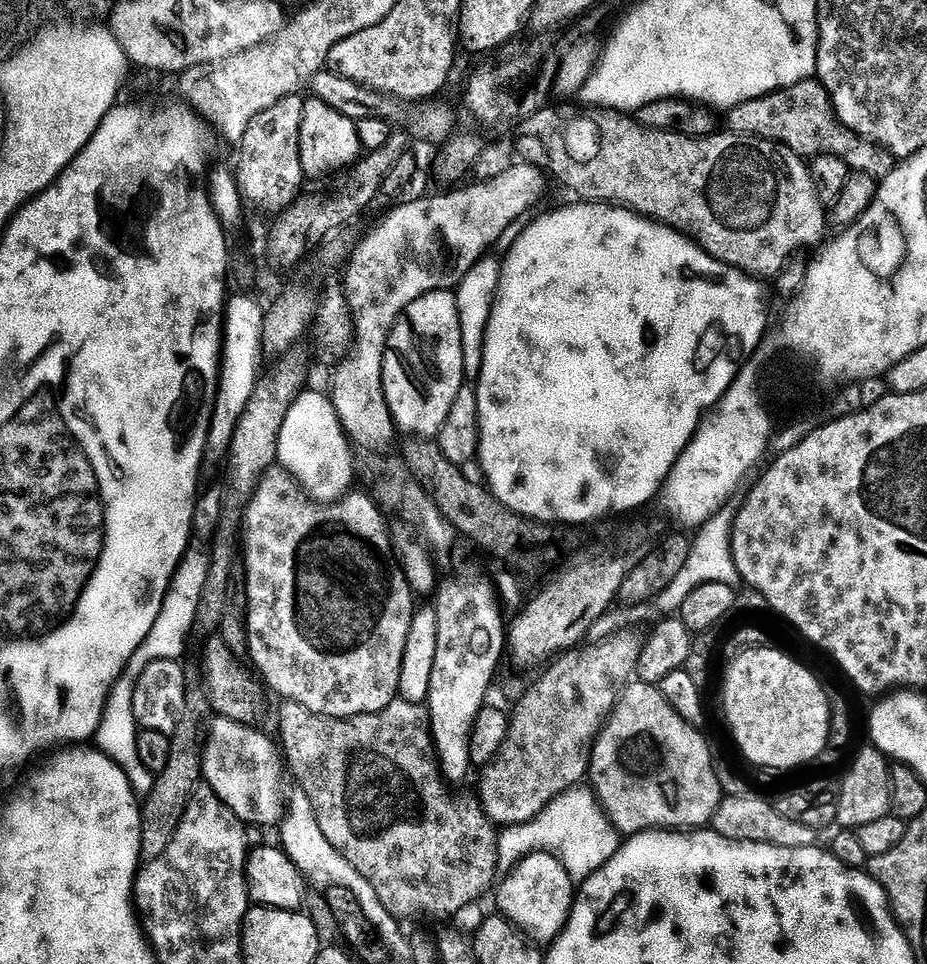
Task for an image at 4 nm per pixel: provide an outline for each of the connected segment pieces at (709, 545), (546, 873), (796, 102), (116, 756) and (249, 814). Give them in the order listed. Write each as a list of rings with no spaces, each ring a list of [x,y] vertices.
[[[740,492],[731,496],[708,519],[707,523],[697,529],[698,534],[693,537],[690,556],[687,558],[685,566],[682,566],[681,573],[674,578],[671,586],[667,587],[656,599],[656,606],[662,612],[661,615],[672,616],[679,613],[682,602],[686,601],[689,594],[699,585],[709,584],[710,582],[722,582],[723,585],[730,585],[735,588],[741,585],[740,571],[737,570],[732,552],[732,526],[744,504],[744,497],[745,495]]]
[[[550,851],[532,852],[503,880],[504,885],[500,888],[502,895],[521,896],[528,903],[523,927],[535,941],[551,942],[564,931],[574,903],[574,881],[559,856]]]
[[[816,78],[803,80],[769,96],[742,102],[727,116],[727,127],[738,136],[760,136],[764,140],[773,140],[775,144],[785,144],[805,158],[833,156],[848,164],[852,172],[865,172],[878,182],[885,180],[894,167],[894,158],[890,153],[851,132],[836,117],[830,94]]]
[[[197,499],[188,549],[184,551],[184,557],[180,560],[180,565],[176,567],[170,586],[166,590],[162,610],[158,610],[158,618],[154,618],[154,626],[150,626],[150,634],[146,634],[142,646],[138,646],[138,650],[134,650],[130,662],[124,667],[120,680],[112,687],[112,693],[108,696],[108,705],[104,708],[104,718],[94,737],[95,747],[105,756],[110,757],[128,775],[132,791],[140,798],[150,794],[154,773],[146,770],[146,766],[142,766],[142,758],[138,758],[138,742],[136,741],[138,725],[134,718],[136,679],[144,673],[146,666],[150,666],[154,662],[159,660],[179,661],[181,659],[180,655],[184,652],[188,632],[204,604],[206,578],[212,565],[212,539],[215,538],[216,529],[220,526],[220,514],[223,511],[223,499]]]
[[[216,718],[211,721],[204,741],[203,779],[207,787],[212,788],[214,794],[218,794],[218,798],[230,806],[230,810],[234,810],[238,819],[249,825],[258,823],[260,816],[264,820],[270,819],[282,806],[276,801],[276,780],[281,760],[277,745],[272,745],[255,730],[255,727],[247,724]]]

